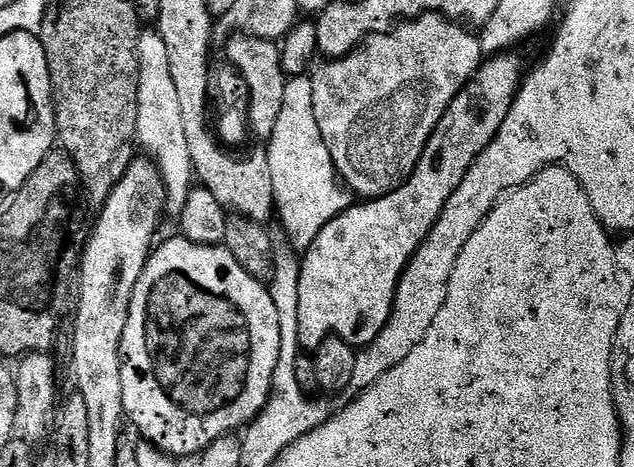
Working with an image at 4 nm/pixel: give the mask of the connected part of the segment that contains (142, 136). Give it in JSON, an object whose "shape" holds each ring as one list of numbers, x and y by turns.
{"shape":[[148,30,141,31,136,40,136,49,138,50,138,102,136,103,136,134,135,143,144,147,143,155,155,164,160,172,160,177,164,180,164,190,168,193,167,211,172,214,178,214,182,206,186,206,188,193,194,187,194,173,192,170,192,159,190,158,190,149,186,143,186,133,182,123,182,113,178,102,178,89,174,86,174,78,170,74,170,53,166,51,166,42,162,42,159,31]]}

